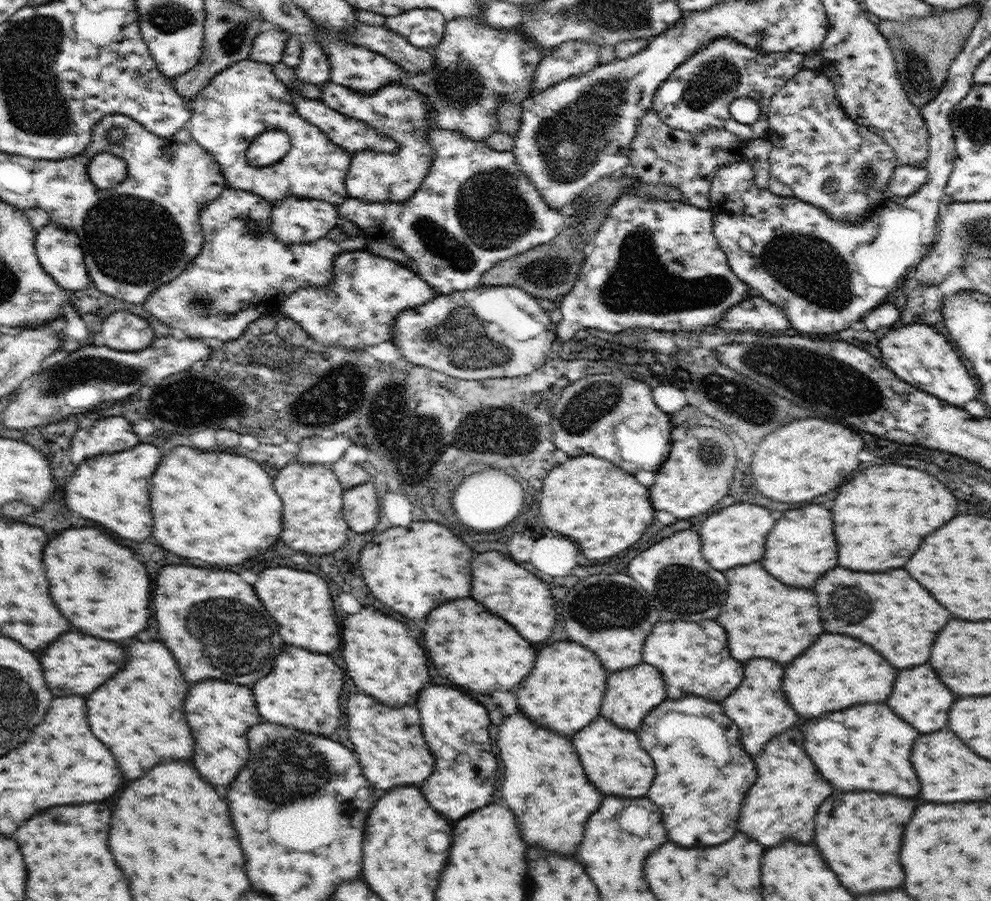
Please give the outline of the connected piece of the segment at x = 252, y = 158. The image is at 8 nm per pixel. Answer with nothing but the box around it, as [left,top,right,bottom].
[248,131,291,168]

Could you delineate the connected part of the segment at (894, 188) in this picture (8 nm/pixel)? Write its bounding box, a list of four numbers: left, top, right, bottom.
[886,164,928,201]

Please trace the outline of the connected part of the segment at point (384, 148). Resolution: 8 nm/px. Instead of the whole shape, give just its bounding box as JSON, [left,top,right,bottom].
[289,87,399,154]

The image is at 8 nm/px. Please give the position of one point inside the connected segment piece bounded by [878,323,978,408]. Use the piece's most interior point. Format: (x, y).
(918, 353)

